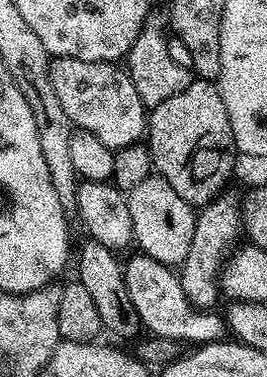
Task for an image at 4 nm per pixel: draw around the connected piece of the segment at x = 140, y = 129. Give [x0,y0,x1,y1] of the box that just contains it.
[49,57,149,150]

